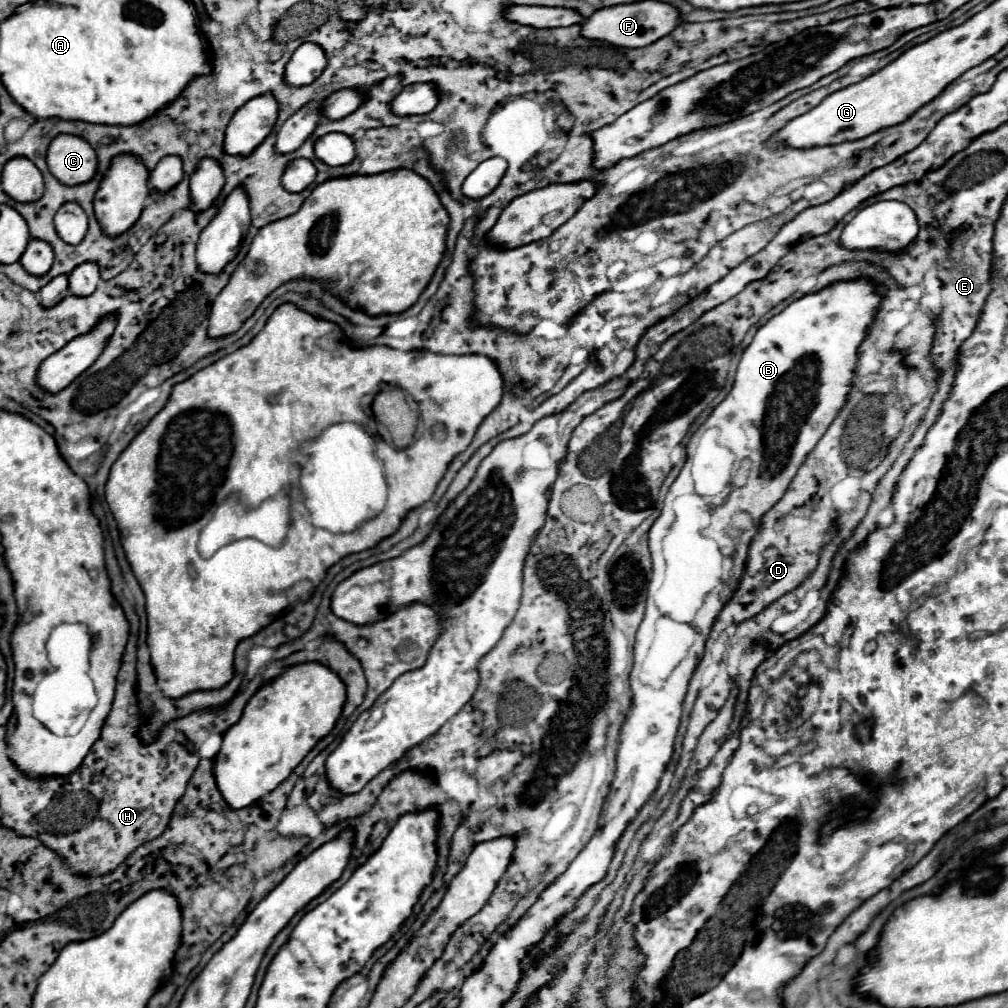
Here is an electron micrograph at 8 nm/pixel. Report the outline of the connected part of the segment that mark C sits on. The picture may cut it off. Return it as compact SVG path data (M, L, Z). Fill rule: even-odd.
M58 135L48 147L48 169L64 185L80 185L96 173L96 153L76 135Z

